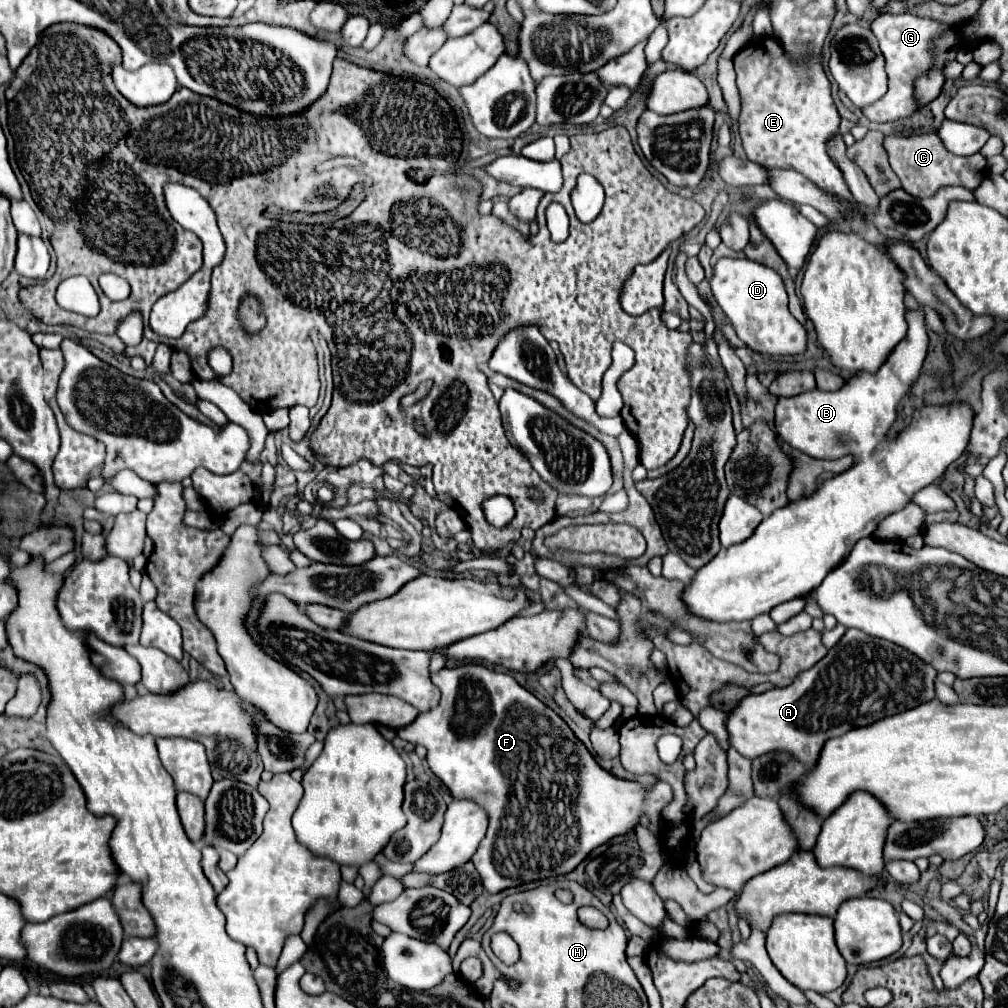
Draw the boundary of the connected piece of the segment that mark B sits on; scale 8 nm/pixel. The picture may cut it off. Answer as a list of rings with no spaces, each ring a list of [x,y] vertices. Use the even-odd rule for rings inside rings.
[[[908,312],[908,334],[896,344],[886,362],[876,372],[856,372],[840,390],[822,392],[818,388],[790,396],[778,398],[774,428],[782,442],[798,452],[804,452],[818,460],[838,460],[852,454],[854,458],[864,458],[878,450],[896,422],[898,404],[908,396],[910,388],[920,376],[922,362],[926,358],[928,334],[922,312]]]

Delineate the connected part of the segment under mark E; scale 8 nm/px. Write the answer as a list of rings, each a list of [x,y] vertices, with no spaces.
[[[758,38],[744,46],[734,56],[734,66],[738,74],[738,90],[742,98],[742,112],[740,112],[740,136],[744,142],[744,150],[748,160],[758,162],[768,168],[782,168],[782,170],[796,170],[810,178],[824,190],[836,192],[842,198],[852,198],[848,186],[840,170],[826,154],[826,140],[838,130],[840,116],[836,112],[834,100],[830,96],[830,82],[822,70],[820,60],[812,60],[806,68],[800,66],[800,60],[790,60],[782,46],[774,38]]]

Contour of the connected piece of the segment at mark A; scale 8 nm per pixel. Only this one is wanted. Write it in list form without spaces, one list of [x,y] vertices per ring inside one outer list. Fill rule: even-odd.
[[[850,628],[838,646],[828,650],[814,668],[798,674],[790,686],[742,698],[726,720],[728,742],[750,760],[770,750],[788,750],[794,758],[814,766],[828,738],[932,700],[934,678],[936,670],[902,646]]]

